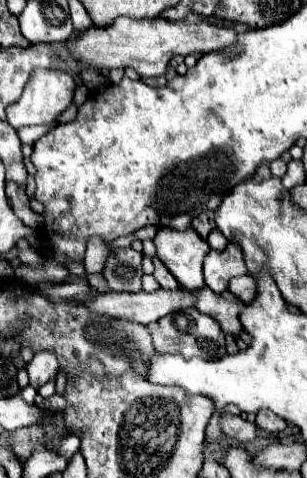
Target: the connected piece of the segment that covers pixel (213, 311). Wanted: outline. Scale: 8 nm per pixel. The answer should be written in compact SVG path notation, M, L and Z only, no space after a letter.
M208 287L196 289L192 293L196 295L196 309L200 313L214 317L224 333L232 333L234 337L238 337L238 333L242 329L238 315L240 315L240 309L244 307L244 303L240 299L236 299L236 295L232 295L230 291L212 293L212 289L208 289Z

